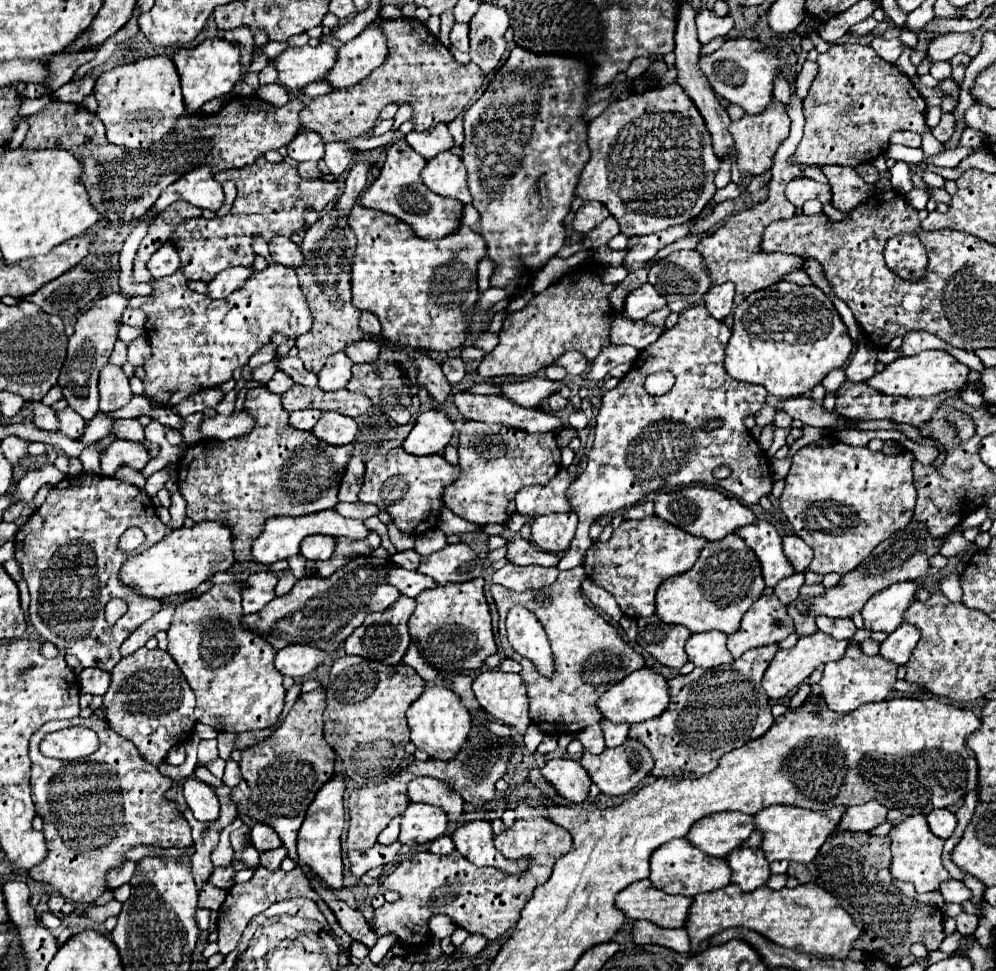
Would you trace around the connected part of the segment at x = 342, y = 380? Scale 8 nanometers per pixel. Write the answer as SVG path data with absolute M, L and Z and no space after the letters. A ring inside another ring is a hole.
M335 352L327 358L323 370L319 372L319 382L317 386L325 392L333 392L333 390L341 390L347 386L347 382L351 380L351 366L353 362L343 354L343 352Z

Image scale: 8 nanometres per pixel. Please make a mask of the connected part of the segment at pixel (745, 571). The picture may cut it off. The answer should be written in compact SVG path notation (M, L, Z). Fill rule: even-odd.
M729 534L719 542L707 542L691 570L665 580L657 588L655 614L661 622L687 626L693 634L719 630L729 636L739 630L743 614L763 594L763 588L759 560L739 536Z

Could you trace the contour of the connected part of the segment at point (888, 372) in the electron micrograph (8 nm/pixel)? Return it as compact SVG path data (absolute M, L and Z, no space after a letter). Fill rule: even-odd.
M927 350L927 352L915 354L915 356L903 356L891 364L887 364L883 372L877 372L869 380L865 380L865 384L875 388L881 394L915 398L915 396L935 396L935 394L947 392L947 390L961 390L967 382L967 374L969 374L969 368L959 364L947 352Z

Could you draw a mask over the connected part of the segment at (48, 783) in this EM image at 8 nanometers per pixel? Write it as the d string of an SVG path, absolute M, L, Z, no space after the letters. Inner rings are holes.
M91 714L89 718L73 718L73 720L51 720L43 728L39 728L29 744L29 756L31 756L31 786L33 786L33 802L37 808L37 814L43 818L43 834L47 842L47 858L33 866L29 870L29 876L37 882L51 884L65 900L77 902L77 904L91 904L95 898L99 898L105 892L103 882L107 870L111 866L119 866L119 862L125 862L125 852L133 846L159 846L159 848L183 848L193 844L191 838L191 826L179 812L179 806L175 802L165 800L167 790L171 788L171 778L163 776L155 766L149 762L143 762L139 758L139 752L131 742L121 738L119 734L111 732L107 722ZM69 726L85 726L91 728L99 740L101 746L97 752L93 752L89 758L81 760L53 760L45 758L39 752L39 744L45 734L69 728Z

